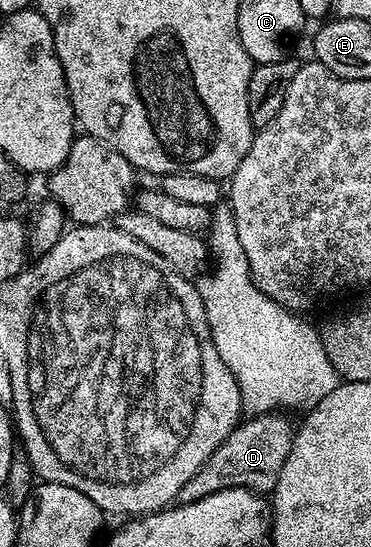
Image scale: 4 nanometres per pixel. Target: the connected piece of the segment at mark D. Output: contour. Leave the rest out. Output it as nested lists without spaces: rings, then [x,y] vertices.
[[[283,412],[259,413],[241,420],[231,435],[210,455],[210,459],[182,487],[179,500],[181,502],[197,501],[206,495],[214,495],[214,491],[223,489],[250,489],[261,495],[271,494],[278,483],[278,475],[282,475],[282,467],[286,467],[286,455],[290,455],[290,447],[294,436],[294,425],[287,421]]]

